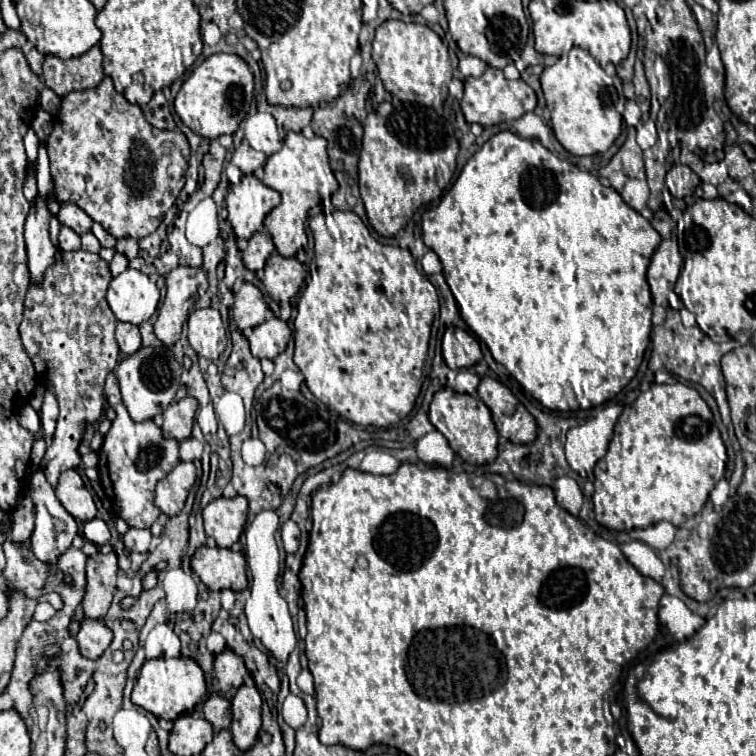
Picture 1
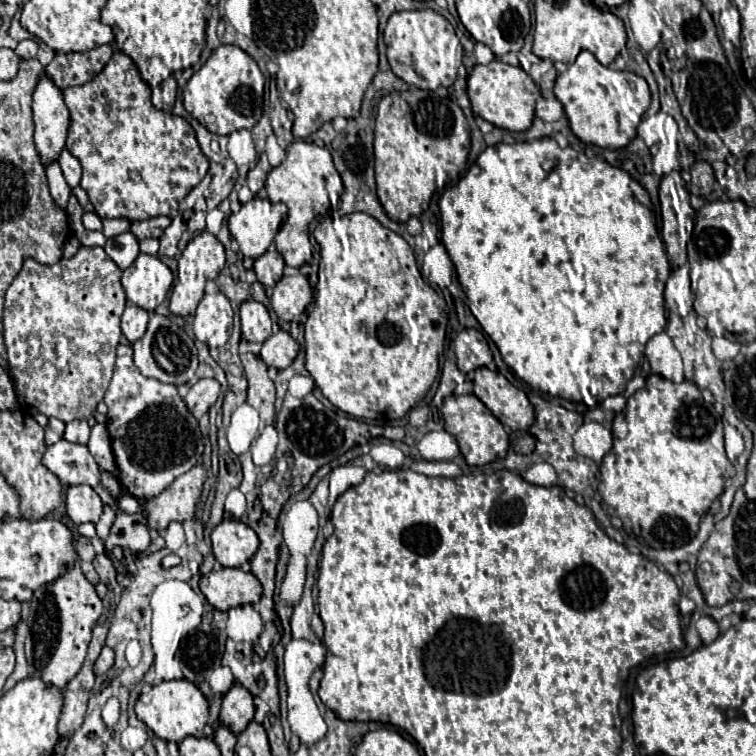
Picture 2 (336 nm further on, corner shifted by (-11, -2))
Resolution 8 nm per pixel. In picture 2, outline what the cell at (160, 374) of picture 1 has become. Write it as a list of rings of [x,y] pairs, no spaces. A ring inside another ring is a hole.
[[[153,313],[145,335],[133,343],[133,361],[145,377],[157,379],[161,383],[183,385],[189,383],[197,371],[197,349],[193,339],[181,327],[171,323],[167,317]]]

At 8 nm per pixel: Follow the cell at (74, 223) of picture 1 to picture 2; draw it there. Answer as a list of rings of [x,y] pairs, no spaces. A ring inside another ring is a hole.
[[[65,149],[59,157],[59,165],[61,165],[61,171],[63,171],[63,177],[65,181],[69,183],[69,187],[79,187],[79,181],[81,181],[81,165],[75,157],[71,157],[71,153]]]

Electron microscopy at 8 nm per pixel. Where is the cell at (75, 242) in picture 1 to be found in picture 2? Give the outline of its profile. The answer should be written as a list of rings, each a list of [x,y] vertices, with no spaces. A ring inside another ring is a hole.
[[[57,163],[51,165],[51,169],[45,169],[45,173],[47,173],[47,179],[49,179],[49,189],[51,189],[51,197],[53,197],[55,205],[65,211],[71,189],[69,189],[69,185],[67,185],[67,181],[65,181],[59,165]]]

